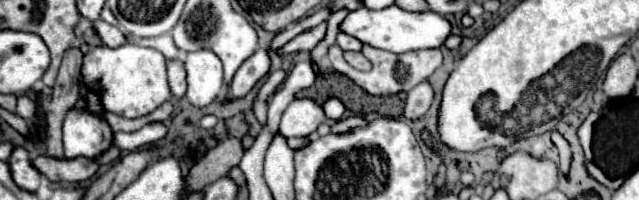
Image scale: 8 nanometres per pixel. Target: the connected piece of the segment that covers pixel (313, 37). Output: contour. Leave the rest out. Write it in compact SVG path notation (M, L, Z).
M323 21L321 25L297 35L295 39L291 39L287 45L281 47L281 53L295 53L295 51L311 51L323 37L327 31L327 21Z

